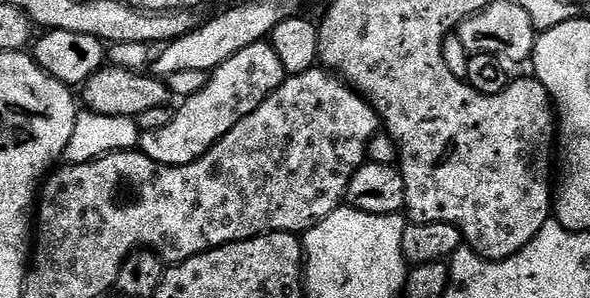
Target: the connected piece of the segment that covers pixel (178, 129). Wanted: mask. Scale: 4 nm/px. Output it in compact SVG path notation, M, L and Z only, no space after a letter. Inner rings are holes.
M268 40L243 47L231 59L227 59L209 73L209 82L198 93L184 98L181 106L173 109L173 118L167 127L142 133L140 152L145 153L157 165L186 165L209 153L247 115L255 112L269 96L285 82L287 74L279 55L275 55Z

